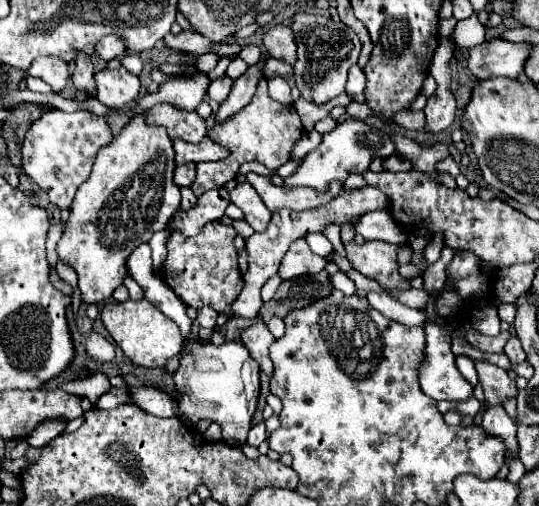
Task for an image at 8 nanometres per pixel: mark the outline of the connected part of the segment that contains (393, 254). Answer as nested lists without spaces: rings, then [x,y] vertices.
[[[366,241],[362,247],[350,243],[346,247],[346,257],[356,271],[370,279],[376,279],[380,285],[390,289],[408,289],[408,279],[398,275],[397,254],[402,248],[411,248],[410,242],[390,244],[384,241]]]

